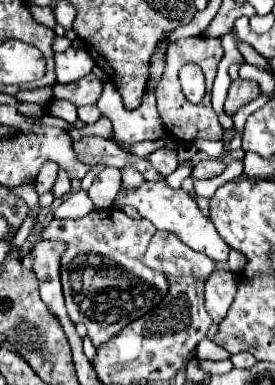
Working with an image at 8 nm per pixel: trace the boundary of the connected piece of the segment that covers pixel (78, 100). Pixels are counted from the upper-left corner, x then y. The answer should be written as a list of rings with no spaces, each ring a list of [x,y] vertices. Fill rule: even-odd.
[[[91,73],[85,79],[79,79],[77,83],[67,83],[67,85],[55,85],[55,97],[69,99],[77,107],[83,105],[95,105],[97,99],[101,97],[103,83]]]

